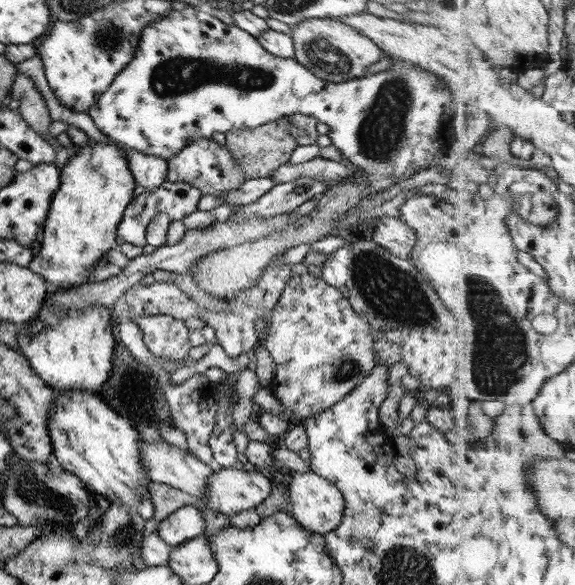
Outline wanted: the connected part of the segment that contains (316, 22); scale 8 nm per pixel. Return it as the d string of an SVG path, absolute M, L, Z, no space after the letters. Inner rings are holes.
M310 18L295 23L293 27L293 58L323 81L344 83L358 79L384 54L368 37L334 18Z

